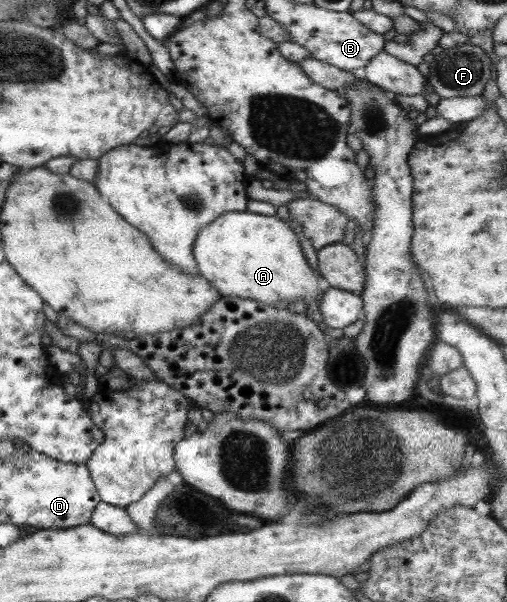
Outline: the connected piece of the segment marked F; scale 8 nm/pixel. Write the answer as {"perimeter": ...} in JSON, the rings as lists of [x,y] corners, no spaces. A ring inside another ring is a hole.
{"perimeter":[[[469,41],[443,49],[428,62],[428,68],[427,83],[440,98],[479,97],[484,91],[485,83],[491,78],[487,55]]]}

